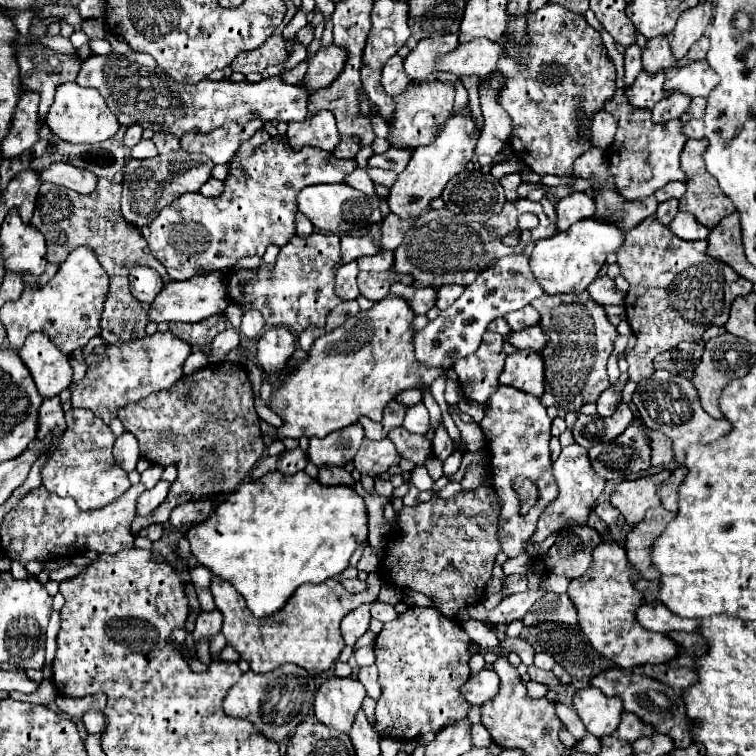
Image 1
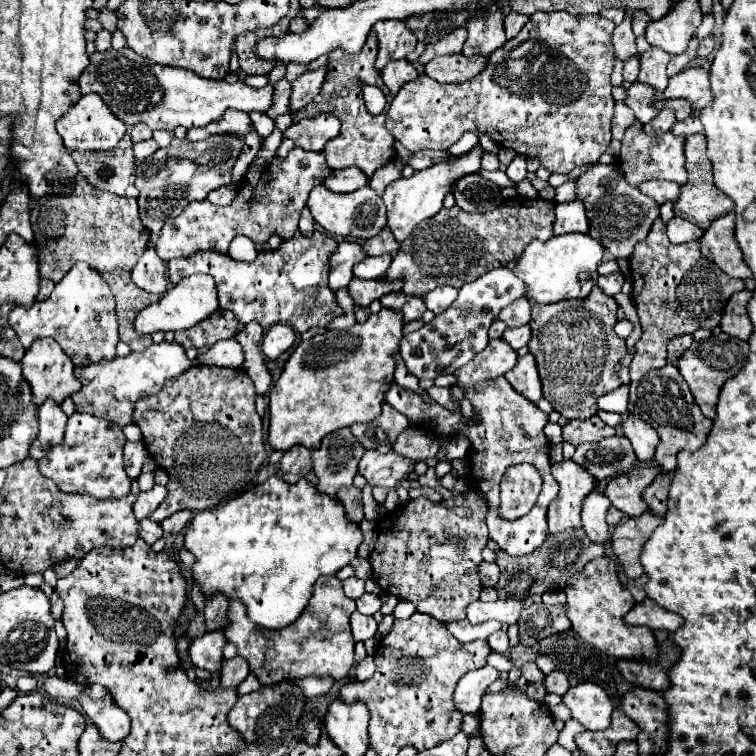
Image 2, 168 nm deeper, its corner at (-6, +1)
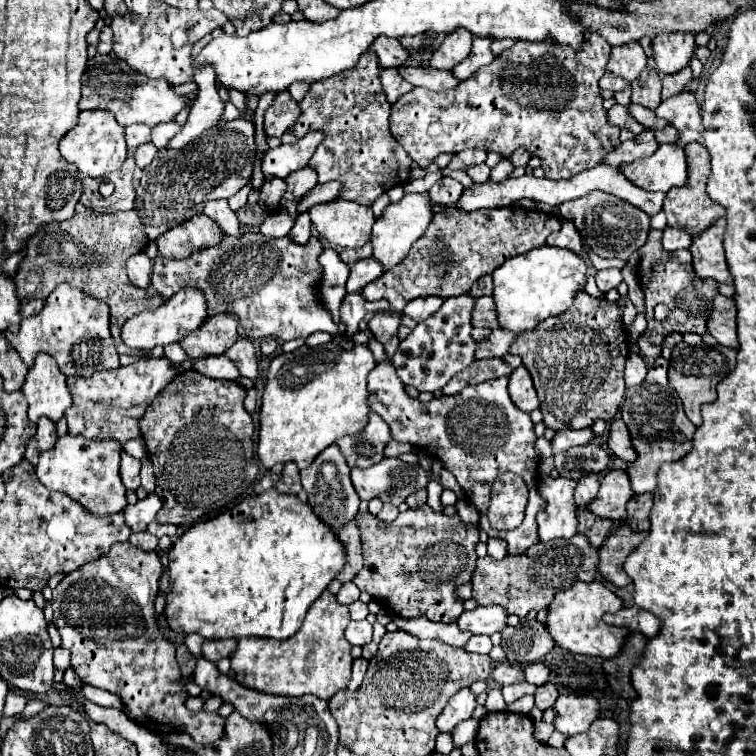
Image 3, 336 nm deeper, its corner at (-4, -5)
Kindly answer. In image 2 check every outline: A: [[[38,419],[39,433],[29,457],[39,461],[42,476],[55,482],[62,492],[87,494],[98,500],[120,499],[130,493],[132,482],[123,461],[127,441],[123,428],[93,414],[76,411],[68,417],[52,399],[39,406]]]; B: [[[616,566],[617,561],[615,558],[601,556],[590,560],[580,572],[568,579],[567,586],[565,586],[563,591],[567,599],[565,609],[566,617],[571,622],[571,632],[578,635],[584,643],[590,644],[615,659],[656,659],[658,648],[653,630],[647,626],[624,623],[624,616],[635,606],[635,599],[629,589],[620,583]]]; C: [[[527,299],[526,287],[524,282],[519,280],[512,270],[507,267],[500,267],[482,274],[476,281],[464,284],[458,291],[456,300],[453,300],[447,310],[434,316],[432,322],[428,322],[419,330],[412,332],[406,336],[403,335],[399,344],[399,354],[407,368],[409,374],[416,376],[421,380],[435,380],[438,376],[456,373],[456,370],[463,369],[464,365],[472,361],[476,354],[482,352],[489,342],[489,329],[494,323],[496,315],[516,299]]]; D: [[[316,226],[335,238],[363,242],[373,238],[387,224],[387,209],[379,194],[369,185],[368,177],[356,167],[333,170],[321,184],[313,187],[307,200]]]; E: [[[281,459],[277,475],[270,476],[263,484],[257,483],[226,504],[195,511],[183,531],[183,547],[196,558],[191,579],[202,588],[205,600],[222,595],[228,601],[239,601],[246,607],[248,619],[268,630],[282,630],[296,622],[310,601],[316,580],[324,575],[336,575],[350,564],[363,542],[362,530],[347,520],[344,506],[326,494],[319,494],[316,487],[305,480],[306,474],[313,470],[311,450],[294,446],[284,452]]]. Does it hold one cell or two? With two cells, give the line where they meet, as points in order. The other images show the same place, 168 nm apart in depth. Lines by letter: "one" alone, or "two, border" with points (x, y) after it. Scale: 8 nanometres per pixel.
A: two, border (69, 417), (64, 424), (61, 441), (38, 460)
B: one
C: one
D: two, border (321, 184), (337, 193), (349, 192), (363, 185), (368, 185)
E: two, border (276, 475), (289, 483), (294, 483), (302, 477), (304, 478)

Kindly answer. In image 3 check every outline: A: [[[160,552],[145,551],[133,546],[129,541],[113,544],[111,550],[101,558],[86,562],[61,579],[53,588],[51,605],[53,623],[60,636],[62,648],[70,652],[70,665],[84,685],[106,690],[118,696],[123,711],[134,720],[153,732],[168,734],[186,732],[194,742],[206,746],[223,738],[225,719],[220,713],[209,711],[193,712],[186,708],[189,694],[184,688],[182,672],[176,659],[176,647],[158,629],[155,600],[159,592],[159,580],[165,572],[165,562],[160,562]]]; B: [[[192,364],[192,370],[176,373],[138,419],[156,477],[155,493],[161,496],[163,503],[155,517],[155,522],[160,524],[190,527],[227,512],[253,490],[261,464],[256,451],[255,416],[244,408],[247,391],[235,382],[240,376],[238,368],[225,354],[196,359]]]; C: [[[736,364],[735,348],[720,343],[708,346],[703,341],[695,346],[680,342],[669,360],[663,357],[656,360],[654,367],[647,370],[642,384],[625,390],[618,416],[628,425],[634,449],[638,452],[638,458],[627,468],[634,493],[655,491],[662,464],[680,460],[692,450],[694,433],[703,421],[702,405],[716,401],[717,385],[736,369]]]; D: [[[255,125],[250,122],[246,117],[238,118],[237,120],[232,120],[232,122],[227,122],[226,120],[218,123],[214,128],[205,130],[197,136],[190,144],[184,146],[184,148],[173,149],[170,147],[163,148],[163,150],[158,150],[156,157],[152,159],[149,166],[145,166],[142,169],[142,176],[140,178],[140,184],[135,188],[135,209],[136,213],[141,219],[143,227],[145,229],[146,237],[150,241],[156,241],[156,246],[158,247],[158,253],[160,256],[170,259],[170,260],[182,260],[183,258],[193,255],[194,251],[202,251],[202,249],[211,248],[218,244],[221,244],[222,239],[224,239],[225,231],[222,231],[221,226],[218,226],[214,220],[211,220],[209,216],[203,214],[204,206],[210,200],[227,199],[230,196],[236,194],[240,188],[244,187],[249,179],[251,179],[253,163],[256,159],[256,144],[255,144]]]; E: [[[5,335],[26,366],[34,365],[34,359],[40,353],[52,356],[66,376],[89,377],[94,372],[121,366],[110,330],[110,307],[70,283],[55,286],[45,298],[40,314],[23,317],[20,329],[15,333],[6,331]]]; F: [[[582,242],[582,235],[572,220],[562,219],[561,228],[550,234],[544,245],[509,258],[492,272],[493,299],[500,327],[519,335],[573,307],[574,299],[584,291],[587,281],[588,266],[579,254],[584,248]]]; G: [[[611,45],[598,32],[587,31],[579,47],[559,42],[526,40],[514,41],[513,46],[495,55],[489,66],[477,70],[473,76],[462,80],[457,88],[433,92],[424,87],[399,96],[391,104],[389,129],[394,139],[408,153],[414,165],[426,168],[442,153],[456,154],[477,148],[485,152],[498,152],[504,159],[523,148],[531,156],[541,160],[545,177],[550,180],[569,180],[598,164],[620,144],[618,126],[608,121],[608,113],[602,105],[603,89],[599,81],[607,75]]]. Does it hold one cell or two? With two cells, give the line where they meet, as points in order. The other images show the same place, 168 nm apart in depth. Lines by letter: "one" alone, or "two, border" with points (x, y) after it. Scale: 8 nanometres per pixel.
A: one
B: two, border (192, 369), (210, 377), (234, 381)
C: two, border (669, 360), (667, 368), (669, 385), (681, 401), (685, 415), (696, 427)
D: two, border (202, 213), (197, 213), (169, 230), (164, 231), (156, 240)
E: one
F: two, border (545, 243), (566, 247), (578, 253)
G: one

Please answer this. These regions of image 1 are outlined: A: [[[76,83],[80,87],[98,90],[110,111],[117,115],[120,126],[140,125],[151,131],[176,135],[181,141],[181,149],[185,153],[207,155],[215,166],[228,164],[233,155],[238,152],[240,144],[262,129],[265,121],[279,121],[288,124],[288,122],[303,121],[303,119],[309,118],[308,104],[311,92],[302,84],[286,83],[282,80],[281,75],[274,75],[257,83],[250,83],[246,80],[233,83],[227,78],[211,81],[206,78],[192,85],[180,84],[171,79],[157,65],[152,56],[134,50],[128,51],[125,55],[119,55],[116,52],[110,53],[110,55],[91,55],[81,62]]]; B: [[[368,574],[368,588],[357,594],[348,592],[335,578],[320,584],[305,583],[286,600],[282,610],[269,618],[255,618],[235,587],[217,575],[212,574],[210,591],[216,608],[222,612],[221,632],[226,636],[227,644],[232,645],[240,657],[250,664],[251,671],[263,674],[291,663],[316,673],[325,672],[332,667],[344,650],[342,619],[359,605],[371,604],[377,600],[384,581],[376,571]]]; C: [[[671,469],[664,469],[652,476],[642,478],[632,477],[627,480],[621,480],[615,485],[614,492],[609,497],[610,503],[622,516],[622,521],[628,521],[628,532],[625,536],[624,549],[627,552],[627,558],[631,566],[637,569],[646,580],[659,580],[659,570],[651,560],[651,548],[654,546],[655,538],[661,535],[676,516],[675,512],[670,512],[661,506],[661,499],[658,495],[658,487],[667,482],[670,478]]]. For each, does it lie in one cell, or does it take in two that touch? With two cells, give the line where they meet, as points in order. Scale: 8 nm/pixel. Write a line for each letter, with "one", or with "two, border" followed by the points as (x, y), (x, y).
A: two, border (264, 121), (258, 115), (244, 121), (227, 120), (210, 132), (191, 131), (179, 138)
B: one
C: two, border (660, 506), (652, 507), (642, 517), (640, 522), (629, 527)

